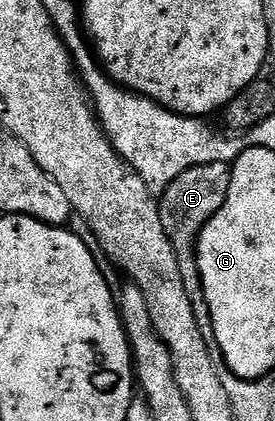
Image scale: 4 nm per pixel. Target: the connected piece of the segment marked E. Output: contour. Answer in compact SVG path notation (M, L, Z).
M225 162L217 164L201 164L197 168L189 168L189 172L181 172L177 180L169 184L169 188L164 190L158 199L159 215L161 224L165 224L165 236L171 238L173 248L177 252L177 264L181 268L181 280L185 280L185 292L193 304L193 316L197 316L197 328L204 332L210 332L213 328L213 316L209 316L209 304L205 304L205 288L201 284L201 272L197 268L197 256L195 255L195 245L199 243L199 234L205 228L205 224L225 204L225 196L229 192L231 183L231 166Z

